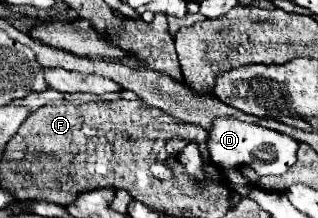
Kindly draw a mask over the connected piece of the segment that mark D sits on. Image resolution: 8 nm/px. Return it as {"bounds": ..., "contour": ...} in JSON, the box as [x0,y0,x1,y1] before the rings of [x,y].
{"bounds":[206,118,300,176],"contour":[[[218,118],[212,122],[212,128],[208,130],[206,148],[210,152],[210,160],[220,170],[228,170],[240,164],[252,166],[260,176],[270,174],[282,174],[296,162],[296,150],[300,142],[292,136],[286,136],[278,130],[270,130],[258,124],[248,124],[238,118]]]}

